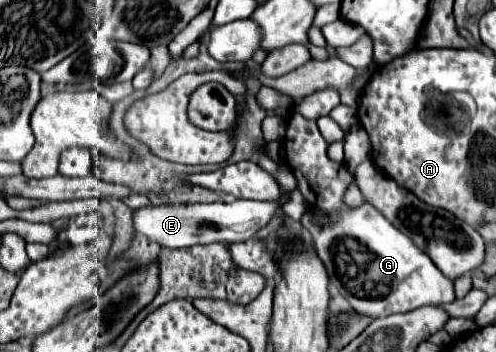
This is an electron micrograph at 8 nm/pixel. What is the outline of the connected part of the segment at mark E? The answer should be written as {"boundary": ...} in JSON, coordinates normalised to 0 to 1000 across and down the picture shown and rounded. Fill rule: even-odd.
{"boundary":[[[573,560],[560,577],[540,571],[496,571],[480,565],[472,577],[327,577],[298,582],[266,599],[266,656],[290,668],[298,685],[319,690],[339,707],[375,707],[391,696],[423,690],[484,690],[508,679],[512,662],[540,639],[556,594],[569,582]]]}

